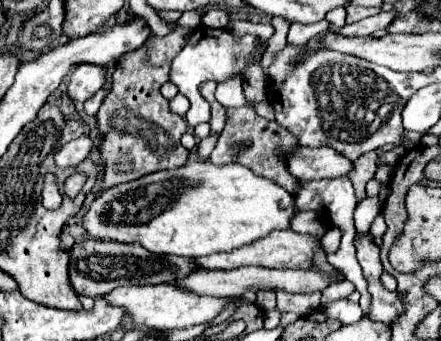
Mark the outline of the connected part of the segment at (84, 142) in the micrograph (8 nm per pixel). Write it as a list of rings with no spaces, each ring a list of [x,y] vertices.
[[[79,137],[75,141],[69,141],[67,145],[63,145],[57,153],[55,153],[55,165],[59,169],[65,169],[65,167],[71,167],[75,169],[91,151],[93,147],[93,141],[89,137]]]

